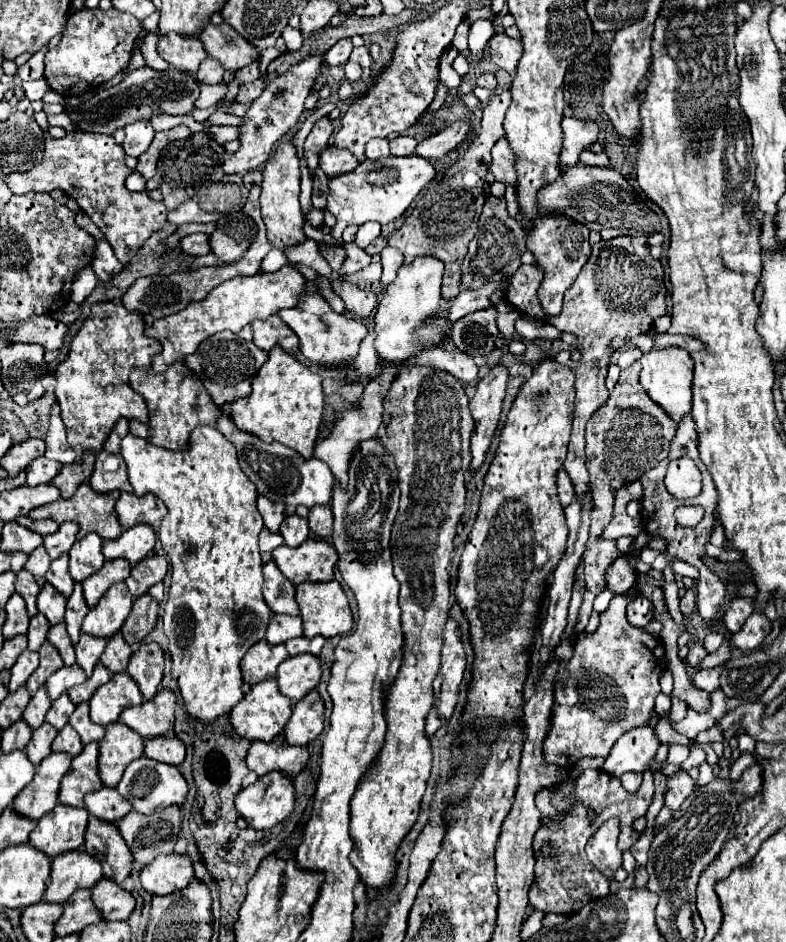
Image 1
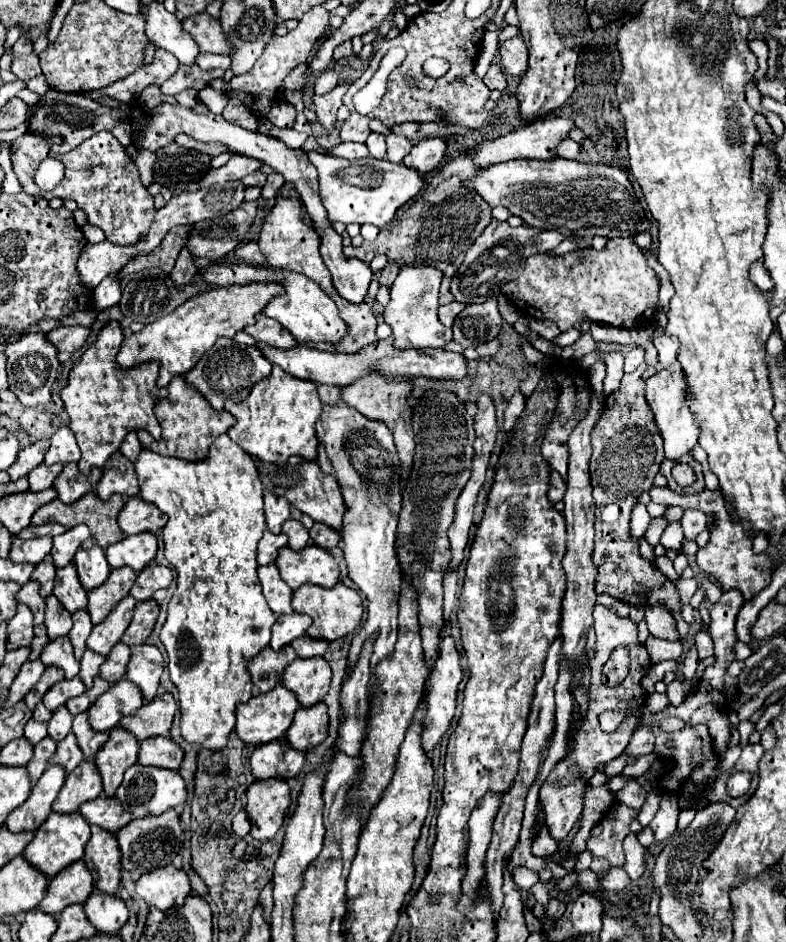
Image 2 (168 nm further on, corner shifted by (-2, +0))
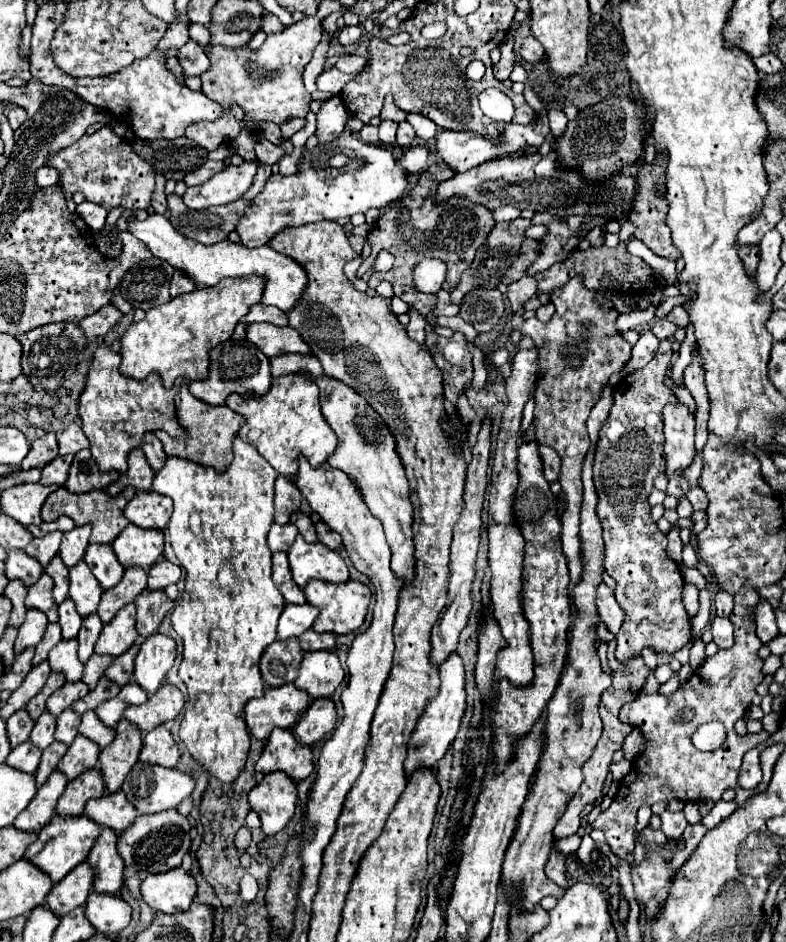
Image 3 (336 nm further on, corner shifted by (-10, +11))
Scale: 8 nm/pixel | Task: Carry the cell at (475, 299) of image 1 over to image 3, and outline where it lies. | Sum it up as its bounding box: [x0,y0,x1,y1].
[430,290,460,316]

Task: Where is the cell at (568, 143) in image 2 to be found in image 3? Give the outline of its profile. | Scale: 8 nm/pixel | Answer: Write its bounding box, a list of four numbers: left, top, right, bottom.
[548,110,568,138]

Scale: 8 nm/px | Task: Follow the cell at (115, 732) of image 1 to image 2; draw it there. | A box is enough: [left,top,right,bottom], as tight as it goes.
[94,727,140,797]

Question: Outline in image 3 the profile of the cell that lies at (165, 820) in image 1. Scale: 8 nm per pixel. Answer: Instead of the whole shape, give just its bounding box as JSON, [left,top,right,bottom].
[118,808,190,874]

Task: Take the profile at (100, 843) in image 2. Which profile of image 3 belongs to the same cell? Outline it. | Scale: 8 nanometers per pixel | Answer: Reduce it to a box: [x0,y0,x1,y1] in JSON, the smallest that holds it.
[86,828,124,894]

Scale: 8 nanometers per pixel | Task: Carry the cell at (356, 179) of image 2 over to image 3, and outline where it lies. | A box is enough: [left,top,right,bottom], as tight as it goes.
[236,138,408,248]

